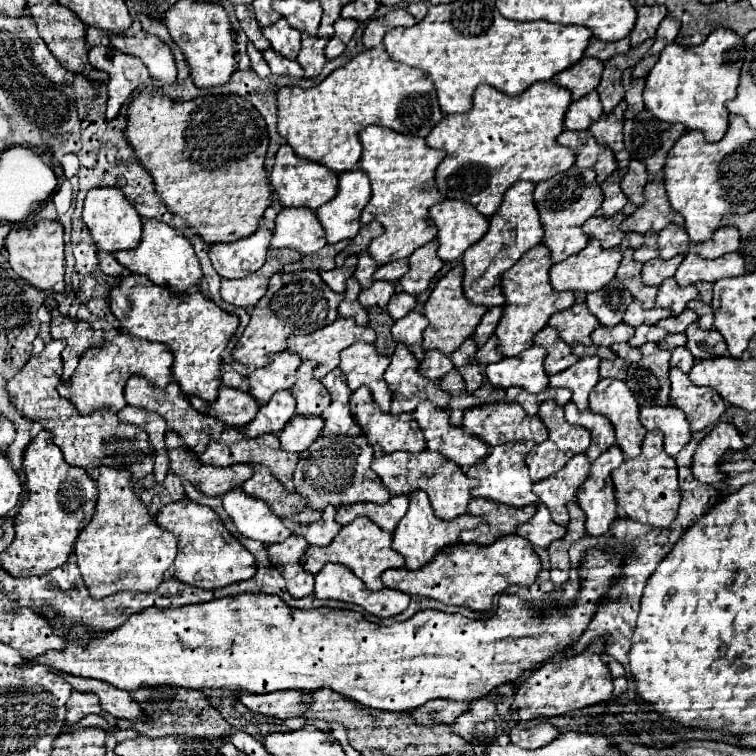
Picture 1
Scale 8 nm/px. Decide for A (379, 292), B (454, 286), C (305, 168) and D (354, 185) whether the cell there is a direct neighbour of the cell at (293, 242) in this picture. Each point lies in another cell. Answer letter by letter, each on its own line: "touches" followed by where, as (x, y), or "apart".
A: apart
B: apart
C: touches (300, 206)
D: touches (321, 227)

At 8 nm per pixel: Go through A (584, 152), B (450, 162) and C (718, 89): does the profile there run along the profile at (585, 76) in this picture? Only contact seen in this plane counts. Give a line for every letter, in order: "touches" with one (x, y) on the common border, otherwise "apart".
A: apart
B: touches (563, 87)
C: apart

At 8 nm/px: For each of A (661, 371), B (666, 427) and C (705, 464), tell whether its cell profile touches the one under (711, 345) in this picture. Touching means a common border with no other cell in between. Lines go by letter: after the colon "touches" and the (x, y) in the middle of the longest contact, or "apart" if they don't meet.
A: apart
B: apart
C: apart

